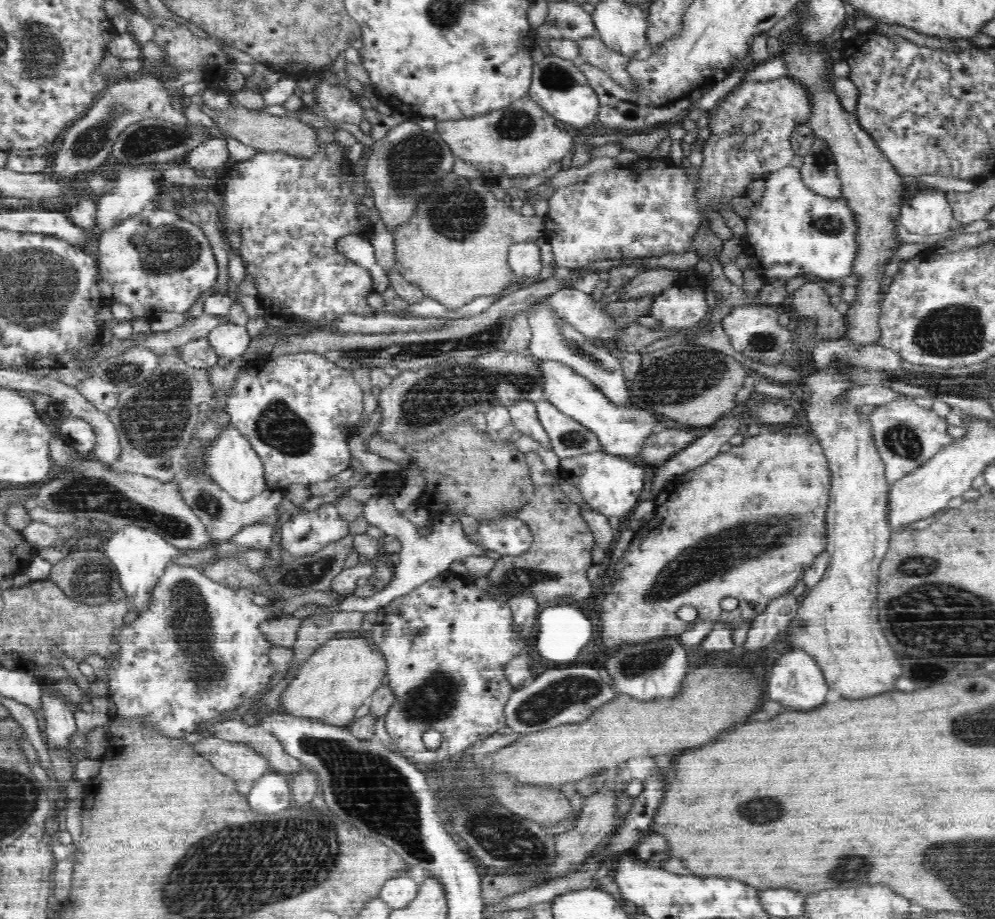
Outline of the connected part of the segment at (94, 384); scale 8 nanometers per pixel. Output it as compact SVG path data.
M93 375L76 384L76 389L100 412L108 413L118 406L122 388L112 381L105 381Z

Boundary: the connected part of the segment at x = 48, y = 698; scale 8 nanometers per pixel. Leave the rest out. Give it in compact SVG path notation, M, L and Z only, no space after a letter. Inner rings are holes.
M42 693L41 708L44 709L46 724L43 737L50 746L64 748L70 752L70 736L78 732L73 706L58 693Z

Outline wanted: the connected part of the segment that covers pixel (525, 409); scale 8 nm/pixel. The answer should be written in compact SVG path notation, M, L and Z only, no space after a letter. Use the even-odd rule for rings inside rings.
M521 400L521 402L516 402L510 406L509 413L516 430L520 430L524 435L536 439L536 442L544 448L551 448L552 450L549 436L546 434L545 428L542 428L538 418L535 403Z

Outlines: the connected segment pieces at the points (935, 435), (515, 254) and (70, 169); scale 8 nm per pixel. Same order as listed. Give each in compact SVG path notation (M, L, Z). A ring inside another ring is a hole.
M900 395L892 402L875 406L869 414L869 421L878 454L885 465L885 478L889 486L907 476L909 472L922 467L922 464L941 452L942 448L957 442L946 433L949 425L947 419L936 415L932 409L920 407L911 396Z
M526 241L511 246L508 264L514 277L537 278L542 270L539 246L534 241Z
M143 70L143 74L136 80L120 79L119 82L110 84L110 88L106 87L87 110L88 114L80 118L72 128L65 130L66 136L54 152L52 174L56 174L56 178L66 178L72 177L76 172L96 169L111 158L112 145L118 140L120 132L146 118L168 120L178 127L189 124L181 111L177 112L172 108L170 94L162 83L164 82L160 78Z

